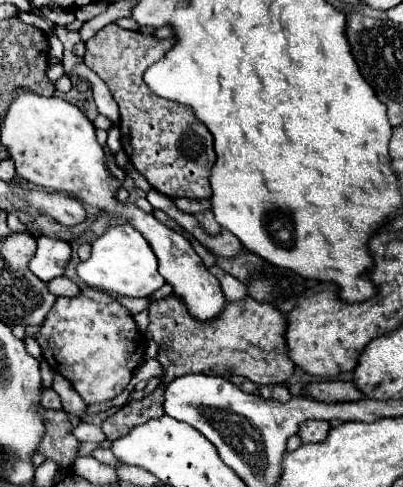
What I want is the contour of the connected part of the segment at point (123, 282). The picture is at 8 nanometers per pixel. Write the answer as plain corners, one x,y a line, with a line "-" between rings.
131,225
109,227
93,245
91,257
77,265
77,277
83,285
99,289
107,295
127,295
127,297
151,297
157,289
165,285
157,271
157,257
149,243

